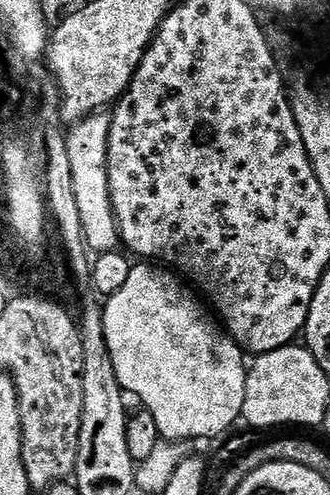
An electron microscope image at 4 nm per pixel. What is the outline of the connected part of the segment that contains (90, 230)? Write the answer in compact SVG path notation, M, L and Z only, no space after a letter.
M105 112L90 114L88 118L82 118L72 127L68 135L67 151L71 158L71 176L74 177L74 192L76 203L79 206L79 216L82 222L82 232L85 244L90 251L104 252L115 250L119 246L119 227L117 217L113 214L113 201L109 195L109 123L110 115Z

